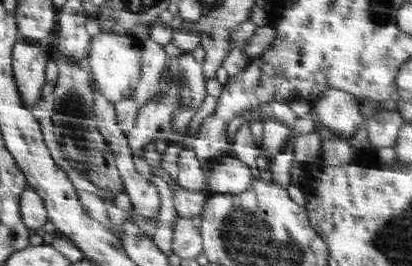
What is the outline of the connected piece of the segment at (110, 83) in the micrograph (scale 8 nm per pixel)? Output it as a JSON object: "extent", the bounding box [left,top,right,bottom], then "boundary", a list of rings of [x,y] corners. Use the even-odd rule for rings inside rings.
{"extent":[87,33,141,103],"boundary":[[[93,33],[87,56],[87,69],[91,72],[97,92],[115,103],[133,97],[141,79],[141,43],[117,33]]]}

